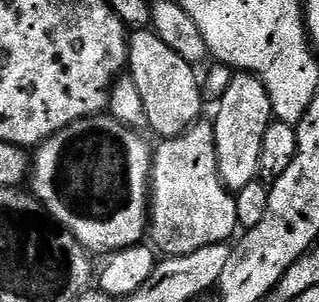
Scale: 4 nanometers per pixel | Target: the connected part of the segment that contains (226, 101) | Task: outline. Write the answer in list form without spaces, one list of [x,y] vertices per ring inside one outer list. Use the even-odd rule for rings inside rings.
[[[240,72],[224,88],[220,96],[220,105],[216,108],[216,120],[212,129],[216,135],[216,153],[218,154],[218,170],[222,182],[233,193],[240,194],[258,177],[258,153],[262,150],[262,134],[266,134],[266,126],[273,122],[270,94],[266,94],[266,86],[259,76],[250,72]]]

